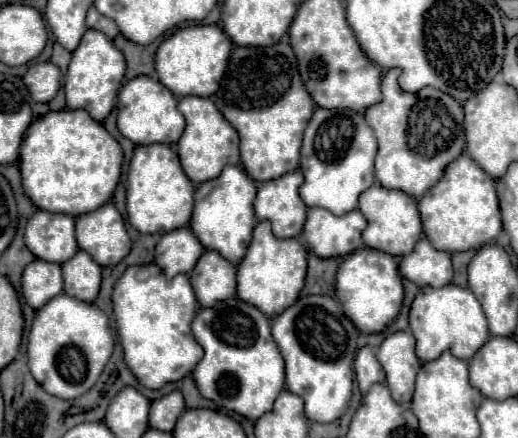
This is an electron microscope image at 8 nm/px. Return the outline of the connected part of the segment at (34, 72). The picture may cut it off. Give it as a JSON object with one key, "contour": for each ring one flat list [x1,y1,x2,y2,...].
{"contour":[[51,61,37,63,29,67,29,71,23,77,23,83,27,85,33,101,49,103,61,87,61,71]]}

